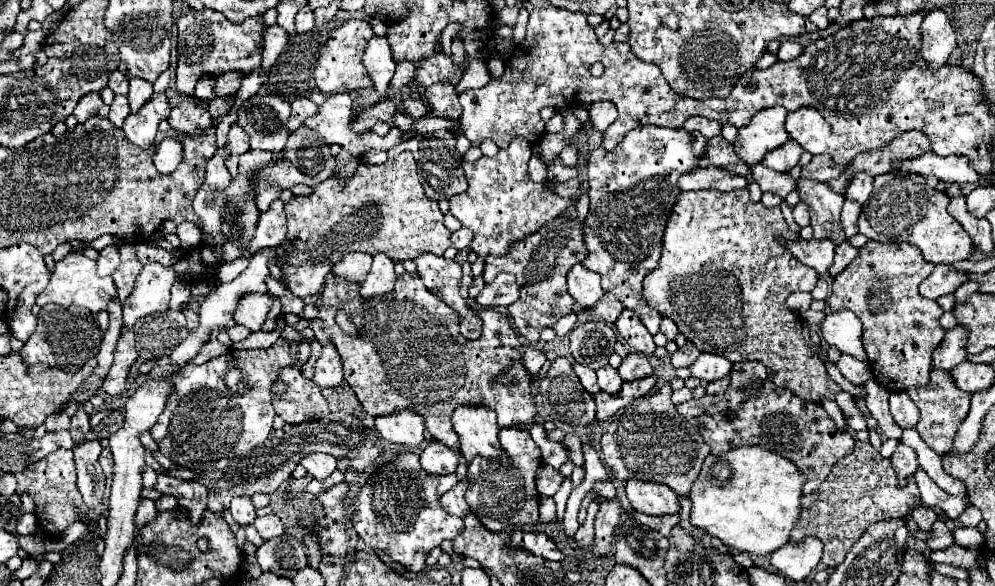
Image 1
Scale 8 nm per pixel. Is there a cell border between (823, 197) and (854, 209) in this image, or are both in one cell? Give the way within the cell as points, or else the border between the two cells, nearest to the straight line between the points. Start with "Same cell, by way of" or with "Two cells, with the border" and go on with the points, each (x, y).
Two cells, with the border (847, 199), (845, 201), (844, 207), (842, 208), (840, 216), (841, 225), (847, 238)

